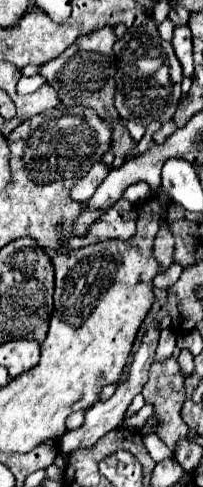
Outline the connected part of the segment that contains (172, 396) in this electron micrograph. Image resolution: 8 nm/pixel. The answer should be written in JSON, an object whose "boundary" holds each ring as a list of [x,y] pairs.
{"boundary":[[[169,357],[163,363],[153,363],[149,369],[149,381],[141,395],[155,407],[155,415],[159,419],[157,435],[175,449],[177,441],[187,437],[187,425],[183,425],[179,415],[185,401],[185,389],[177,359]]]}

